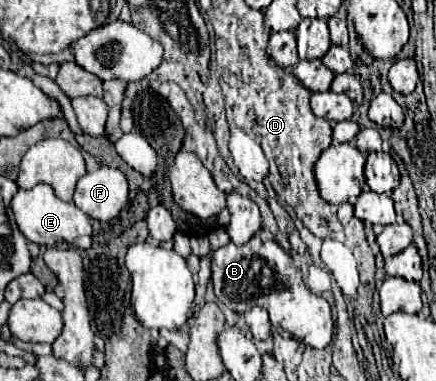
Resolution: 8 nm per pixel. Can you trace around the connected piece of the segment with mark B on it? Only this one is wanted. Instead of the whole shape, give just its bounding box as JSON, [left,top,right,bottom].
[211,237,333,349]

